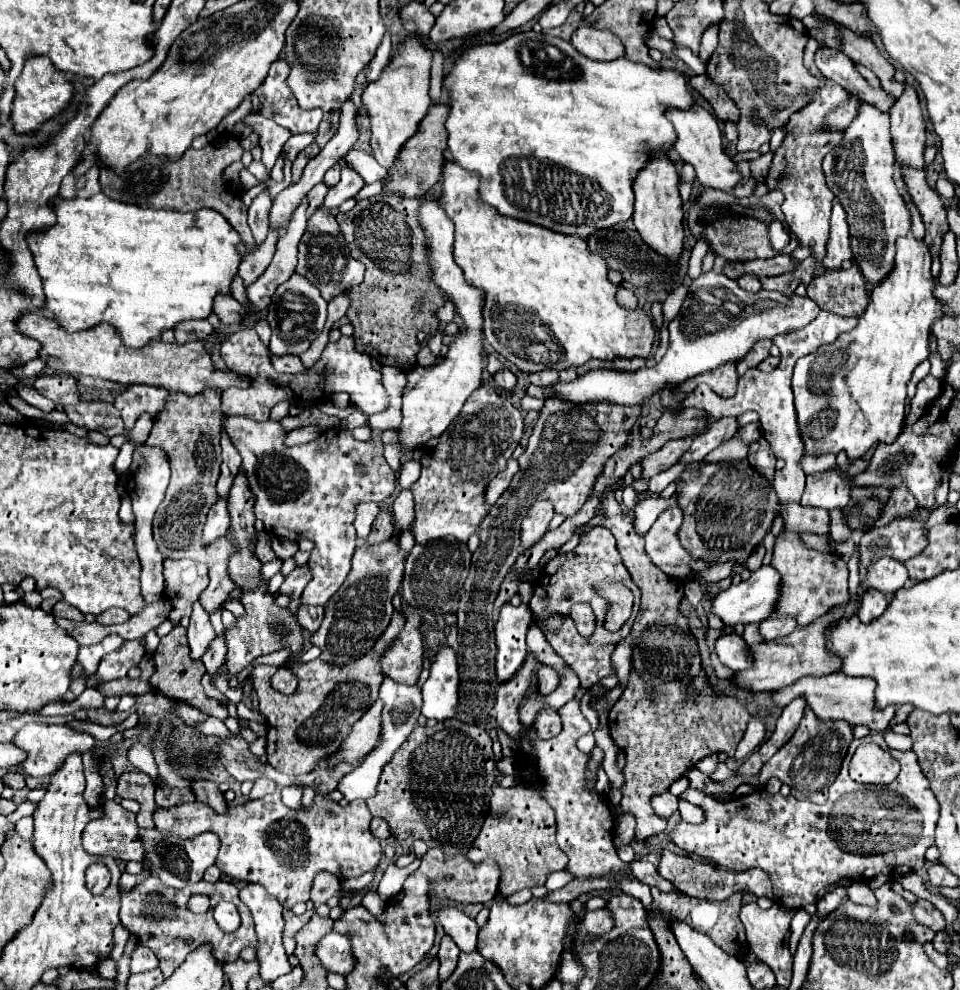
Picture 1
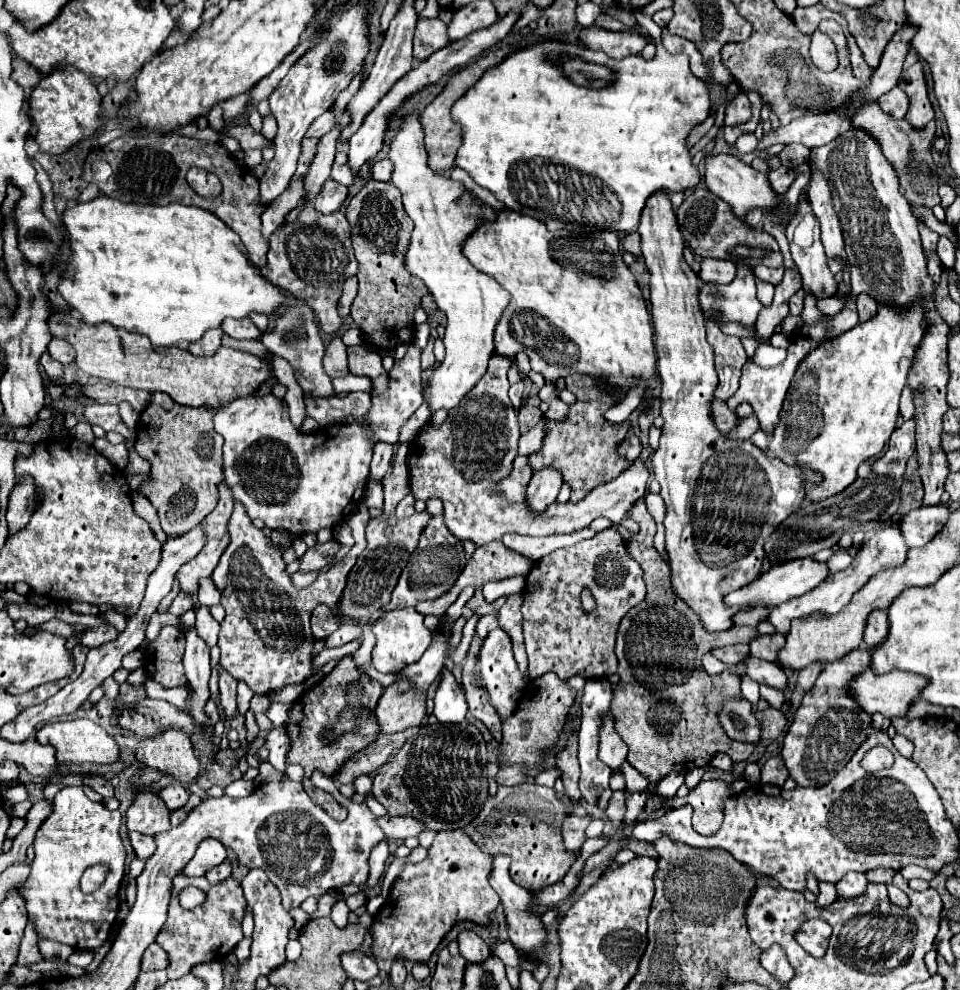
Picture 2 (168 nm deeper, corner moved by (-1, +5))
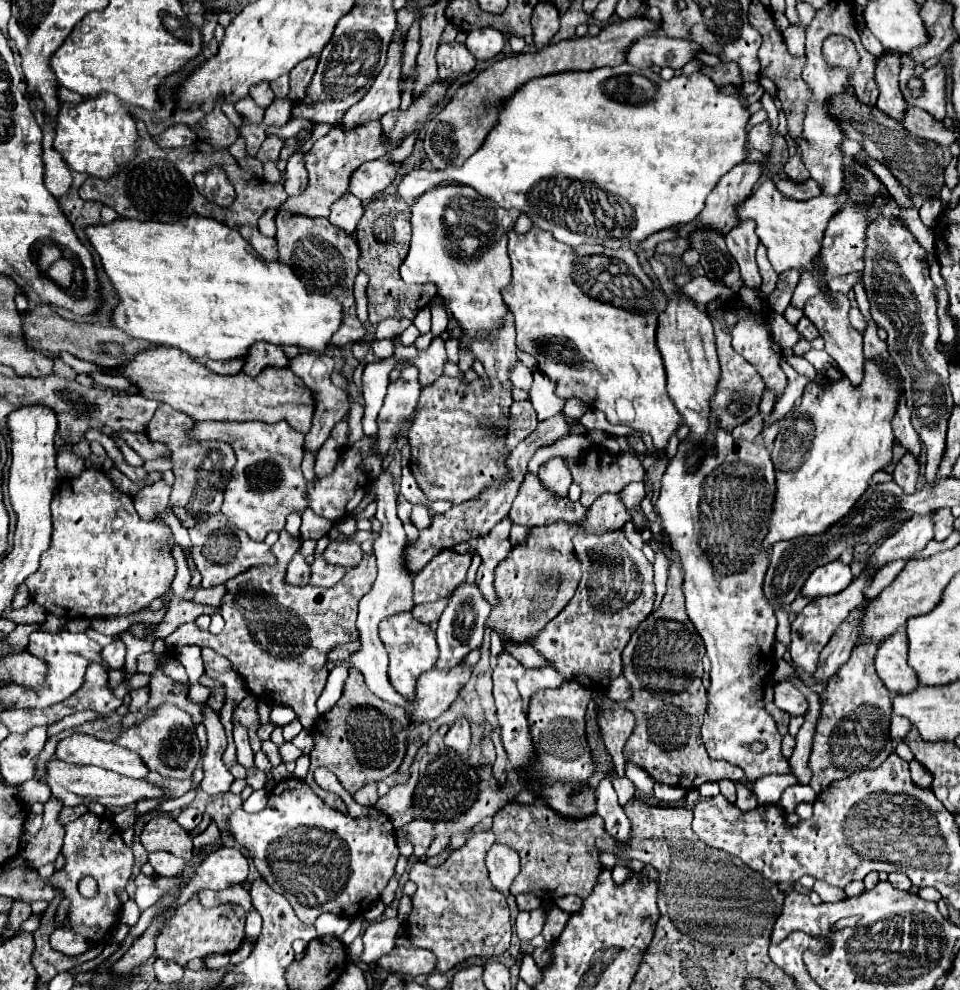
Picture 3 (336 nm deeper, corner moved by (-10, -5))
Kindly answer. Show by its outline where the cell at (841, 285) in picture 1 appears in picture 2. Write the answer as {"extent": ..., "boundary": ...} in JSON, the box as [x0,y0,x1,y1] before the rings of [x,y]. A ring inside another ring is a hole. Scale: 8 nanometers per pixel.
{"extent":[855,295,877,323],"boundary":[[[859,295],[855,299],[855,303],[857,303],[857,311],[859,311],[859,321],[861,323],[871,319],[875,315],[875,311],[877,311],[877,303],[871,297],[867,297],[867,295]]]}

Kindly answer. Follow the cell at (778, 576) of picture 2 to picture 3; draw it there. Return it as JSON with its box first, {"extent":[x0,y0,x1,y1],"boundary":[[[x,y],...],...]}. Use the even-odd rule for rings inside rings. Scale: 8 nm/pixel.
{"extent":[802,561,852,597],"boundary":[[[832,561],[828,565],[816,567],[808,581],[802,587],[802,595],[804,597],[820,597],[820,595],[834,595],[840,593],[842,589],[846,589],[852,581],[852,571],[848,565],[840,563],[840,561]]]}

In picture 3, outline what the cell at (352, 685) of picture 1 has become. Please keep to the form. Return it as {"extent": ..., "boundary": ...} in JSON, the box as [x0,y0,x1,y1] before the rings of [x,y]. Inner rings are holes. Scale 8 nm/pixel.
{"extent":[304,669,410,795],"boundary":[[[352,669],[352,675],[344,685],[344,693],[340,701],[328,713],[324,713],[324,717],[320,717],[320,721],[314,723],[312,727],[314,747],[310,751],[310,769],[304,781],[314,791],[318,791],[312,773],[316,767],[326,767],[340,779],[342,787],[350,795],[354,795],[366,783],[382,781],[390,777],[392,773],[396,773],[396,769],[404,759],[408,723],[410,721],[404,707],[396,707],[376,697],[366,687],[362,673]],[[322,719],[324,719],[324,729],[320,727]]]}

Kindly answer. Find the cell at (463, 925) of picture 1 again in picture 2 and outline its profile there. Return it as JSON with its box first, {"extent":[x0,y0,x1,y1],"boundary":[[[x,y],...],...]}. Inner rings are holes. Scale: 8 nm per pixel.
{"extent":[459,931,491,963],"boundary":[[[461,931],[459,935],[459,951],[469,963],[483,963],[491,957],[487,943],[477,937],[473,931]]]}

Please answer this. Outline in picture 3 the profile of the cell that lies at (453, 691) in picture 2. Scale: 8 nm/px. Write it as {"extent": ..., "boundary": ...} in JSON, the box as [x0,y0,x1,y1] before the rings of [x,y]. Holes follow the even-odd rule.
{"extent":[446,719,472,753],"boundary":[[[458,719],[454,721],[454,725],[450,727],[450,731],[446,733],[446,747],[456,749],[456,753],[466,753],[470,747],[472,735],[470,735],[470,723],[466,719]]]}

